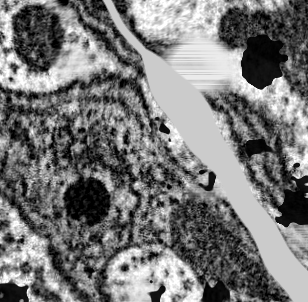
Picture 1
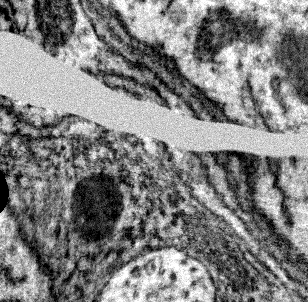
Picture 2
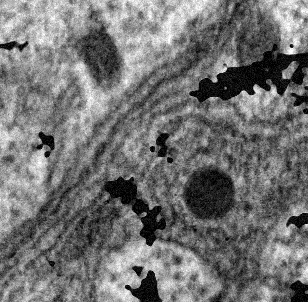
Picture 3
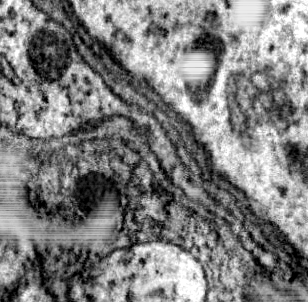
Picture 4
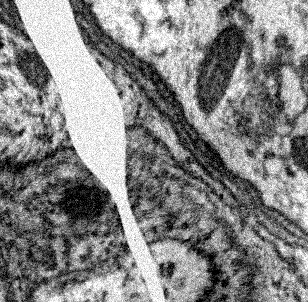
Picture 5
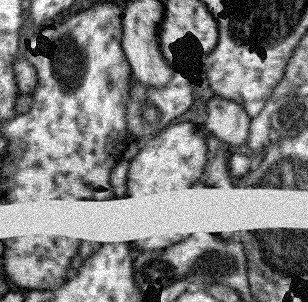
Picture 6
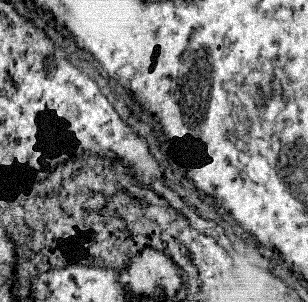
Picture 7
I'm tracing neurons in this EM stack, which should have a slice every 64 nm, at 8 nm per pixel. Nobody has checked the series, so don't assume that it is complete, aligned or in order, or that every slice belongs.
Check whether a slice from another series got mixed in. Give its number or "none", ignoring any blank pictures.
6

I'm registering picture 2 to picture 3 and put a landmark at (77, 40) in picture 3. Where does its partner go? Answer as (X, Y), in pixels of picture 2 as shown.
(233, 21)

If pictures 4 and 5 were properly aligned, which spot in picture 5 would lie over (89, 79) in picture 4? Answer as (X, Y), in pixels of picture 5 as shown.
(115, 67)

